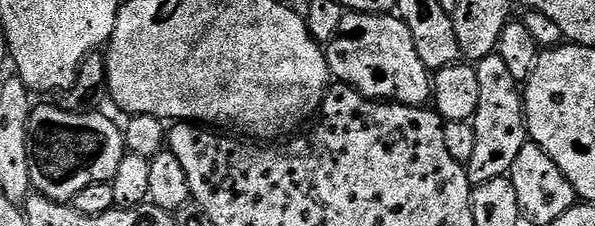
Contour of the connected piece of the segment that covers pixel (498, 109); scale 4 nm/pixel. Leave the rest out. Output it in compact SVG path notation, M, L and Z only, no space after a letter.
M491 54L475 65L479 77L479 109L471 120L475 129L475 149L467 165L470 184L486 183L508 176L519 149L527 142L523 87L511 77L503 57Z

